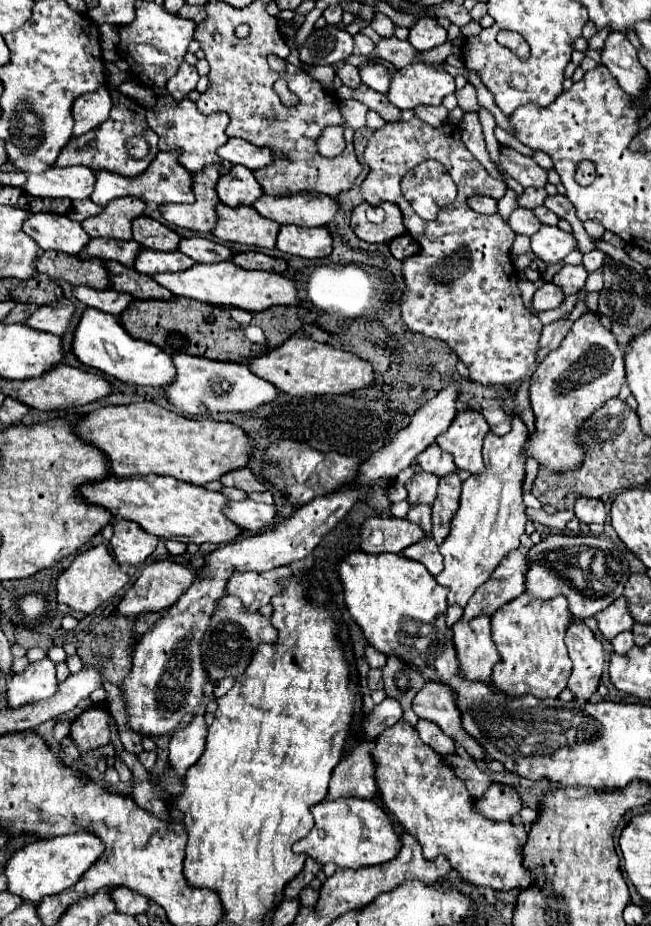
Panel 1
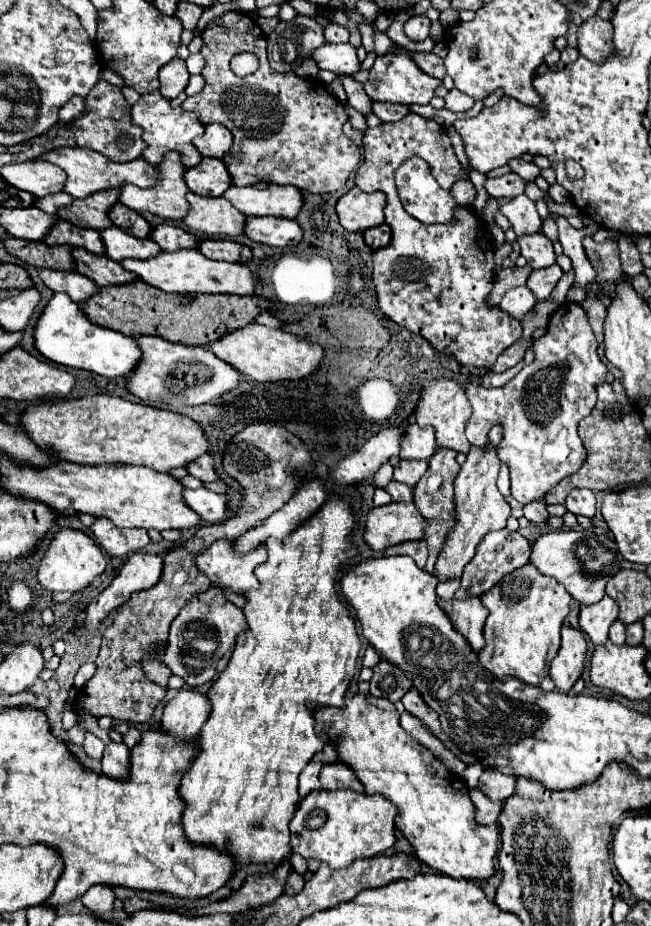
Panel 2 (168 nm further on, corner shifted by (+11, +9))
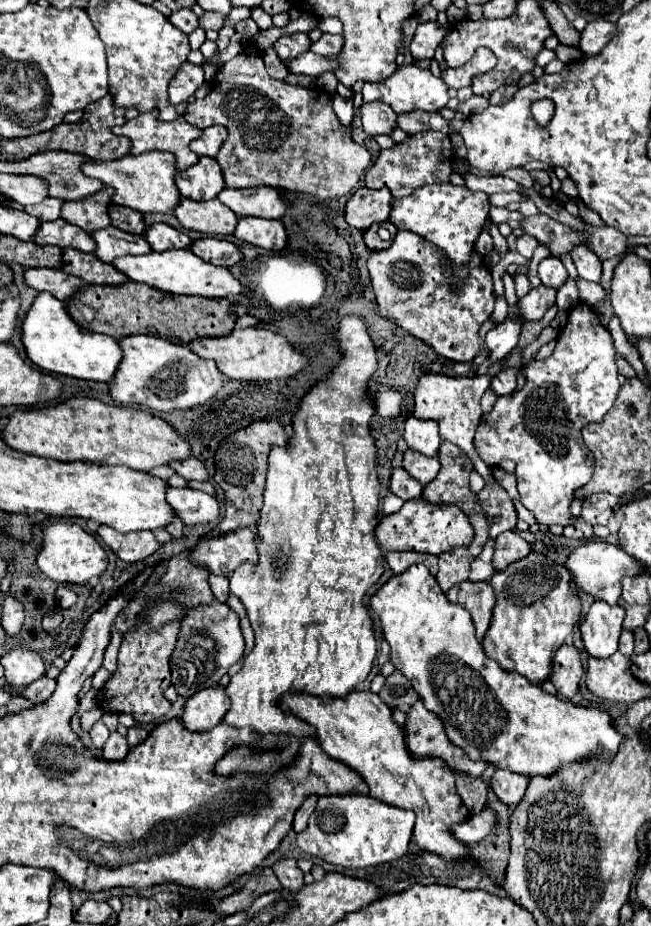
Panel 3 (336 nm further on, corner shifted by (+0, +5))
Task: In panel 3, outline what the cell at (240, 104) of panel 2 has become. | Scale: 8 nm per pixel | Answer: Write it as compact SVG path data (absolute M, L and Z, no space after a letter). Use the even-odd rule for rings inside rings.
M251 45L251 55L247 49L243 49L239 55L235 55L231 61L219 69L217 75L219 83L215 83L213 91L205 99L195 99L189 103L185 111L185 119L191 125L197 125L199 129L211 127L211 125L223 125L227 127L231 139L225 141L223 149L217 155L217 161L225 175L225 185L243 189L243 187L277 187L287 191L299 191L309 193L319 199L339 199L355 189L361 175L365 175L365 169L371 165L371 153L355 143L351 139L351 125L341 125L333 111L333 99L325 89L307 89L301 85L291 85L287 81L279 81L267 75L263 57L257 53L257 49ZM227 77L235 77L241 81L243 89L223 89L227 85Z

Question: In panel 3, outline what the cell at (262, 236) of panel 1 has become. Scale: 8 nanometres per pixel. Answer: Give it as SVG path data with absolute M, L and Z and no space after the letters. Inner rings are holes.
M183 197L179 209L175 209L175 217L185 229L211 235L233 235L239 221L239 217L217 199L193 201Z

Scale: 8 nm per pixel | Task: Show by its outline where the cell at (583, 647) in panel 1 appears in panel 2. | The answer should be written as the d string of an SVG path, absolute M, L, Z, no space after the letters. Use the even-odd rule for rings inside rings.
M570 625L562 627L562 643L556 657L550 663L550 679L556 685L556 691L568 693L584 669L586 657L586 639L582 631L572 629Z

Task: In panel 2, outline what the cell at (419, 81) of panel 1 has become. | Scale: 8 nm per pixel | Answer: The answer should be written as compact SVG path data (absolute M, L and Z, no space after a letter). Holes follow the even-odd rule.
M378 55L372 69L370 77L364 83L364 91L372 101L390 101L390 103L402 103L402 105L428 105L430 99L434 97L434 89L442 81L426 75L410 55Z

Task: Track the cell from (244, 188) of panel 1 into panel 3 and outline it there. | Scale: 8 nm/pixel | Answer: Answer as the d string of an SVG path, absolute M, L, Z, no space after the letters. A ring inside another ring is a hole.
M201 157L197 165L175 175L179 193L187 199L215 199L225 189L225 179L219 163L211 157Z

